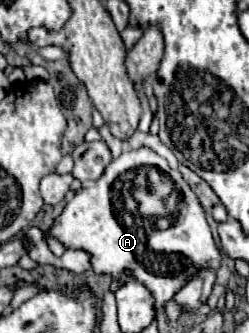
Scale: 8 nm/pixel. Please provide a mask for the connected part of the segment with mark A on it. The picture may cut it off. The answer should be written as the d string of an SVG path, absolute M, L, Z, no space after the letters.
M149 148L123 152L105 168L99 180L85 186L73 196L73 200L69 200L69 204L65 206L63 214L55 220L49 234L57 238L61 244L65 244L67 248L87 250L91 254L93 270L99 274L121 276L123 270L131 270L133 278L151 290L155 298L155 306L159 308L173 298L173 294L187 282L191 274L195 274L205 266L219 268L219 250L213 242L203 206L199 204L197 196L181 196L179 200L181 216L175 214L173 228L165 228L165 230L157 228L155 224L157 220L149 222L149 218L143 218L137 212L129 212L125 208L121 196L123 176L127 174L129 168L139 168L139 166L165 166L165 158L151 152Z

